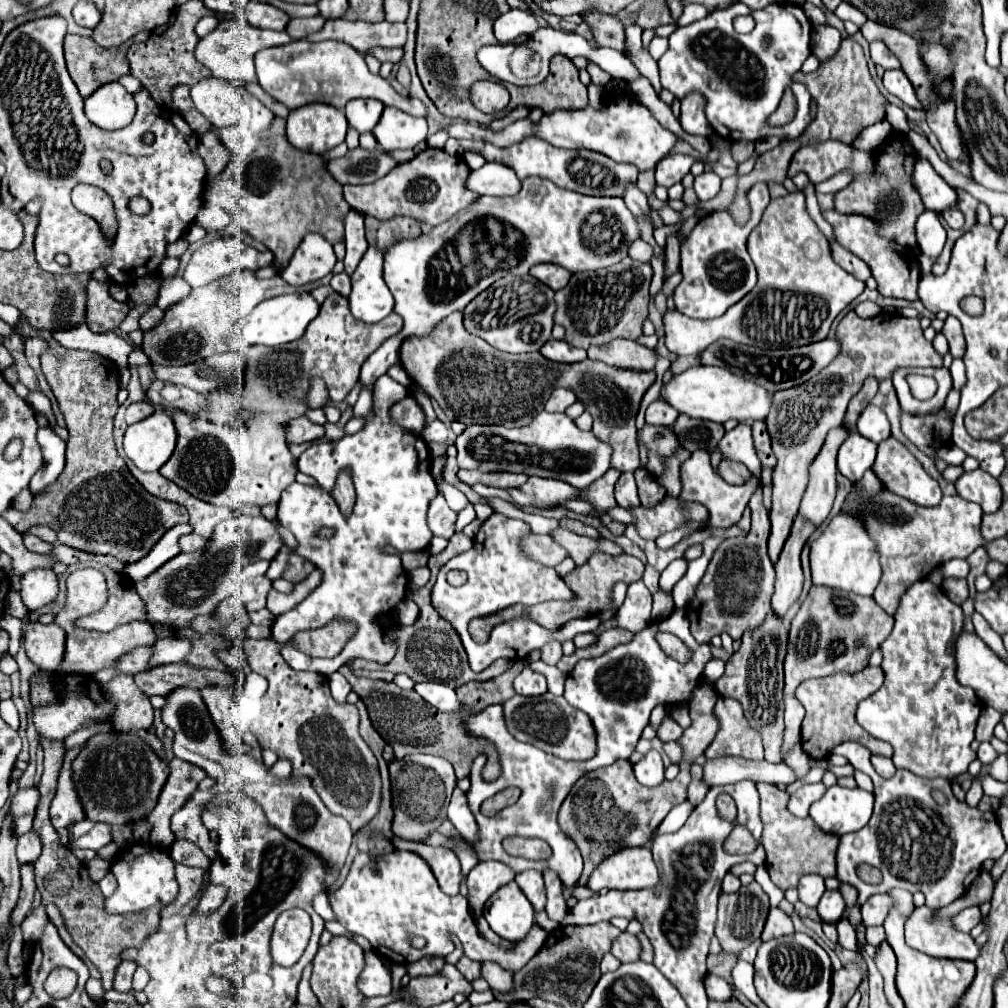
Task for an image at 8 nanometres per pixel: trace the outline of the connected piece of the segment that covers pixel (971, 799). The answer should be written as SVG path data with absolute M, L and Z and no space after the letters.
M982 765L982 771L976 775L976 779L974 779L970 791L966 793L966 803L972 805L972 807L976 807L978 801L982 799L982 795L984 795L984 793L982 793L982 779L988 777L988 769L990 769L990 765Z

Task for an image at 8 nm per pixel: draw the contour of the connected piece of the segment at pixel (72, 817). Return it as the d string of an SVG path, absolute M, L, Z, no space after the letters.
M74 747L66 753L64 765L58 777L58 793L50 805L50 821L54 829L62 829L62 827L68 827L72 821L84 819L84 811L76 797L74 783L72 783L72 771L70 771L70 761L78 755L78 751L80 747Z

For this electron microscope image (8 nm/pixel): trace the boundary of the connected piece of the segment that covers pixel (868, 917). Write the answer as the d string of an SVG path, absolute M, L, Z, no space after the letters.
M872 895L862 907L862 921L864 925L882 925L886 915L888 915L888 907L892 907L892 899L888 899L888 895Z

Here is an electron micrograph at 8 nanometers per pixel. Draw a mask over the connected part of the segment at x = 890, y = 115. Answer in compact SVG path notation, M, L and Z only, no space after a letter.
M888 103L886 105L886 119L890 121L890 125L894 129L900 129L902 133L908 133L908 119L906 119L906 115L904 115L904 111L900 107Z

